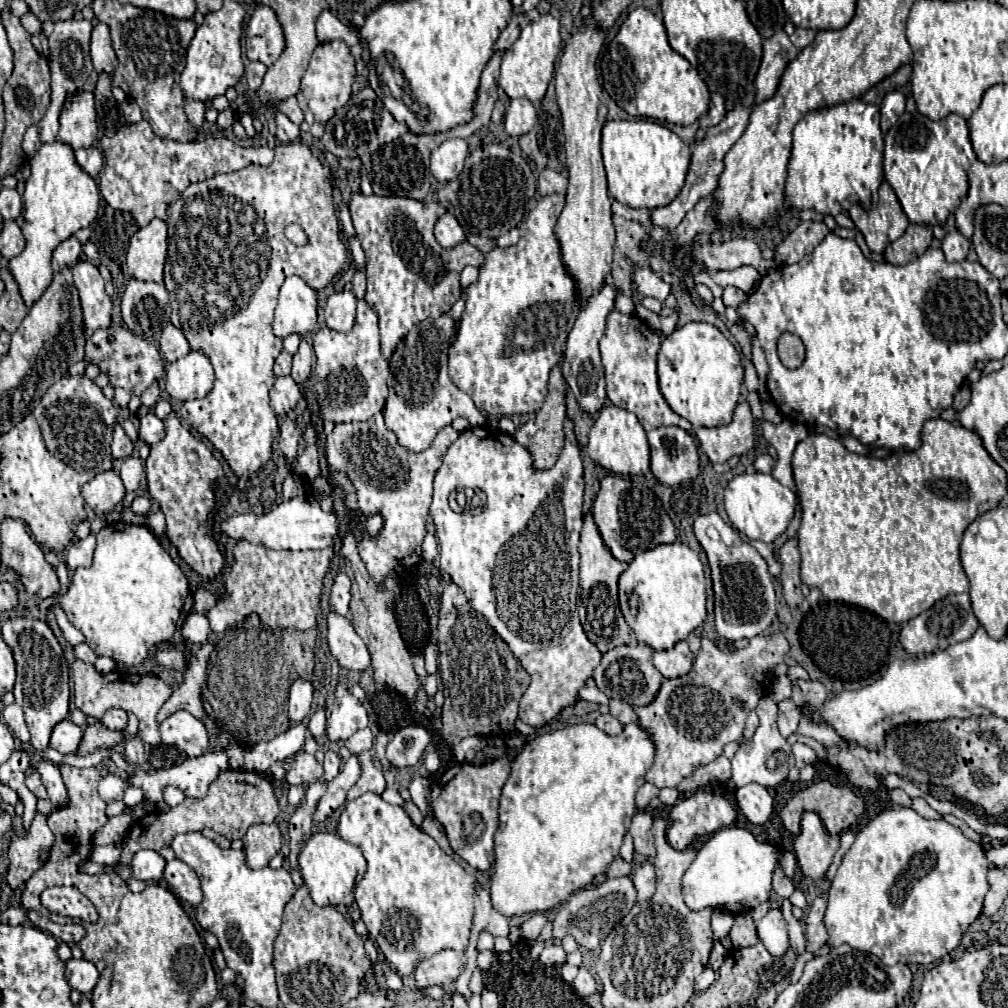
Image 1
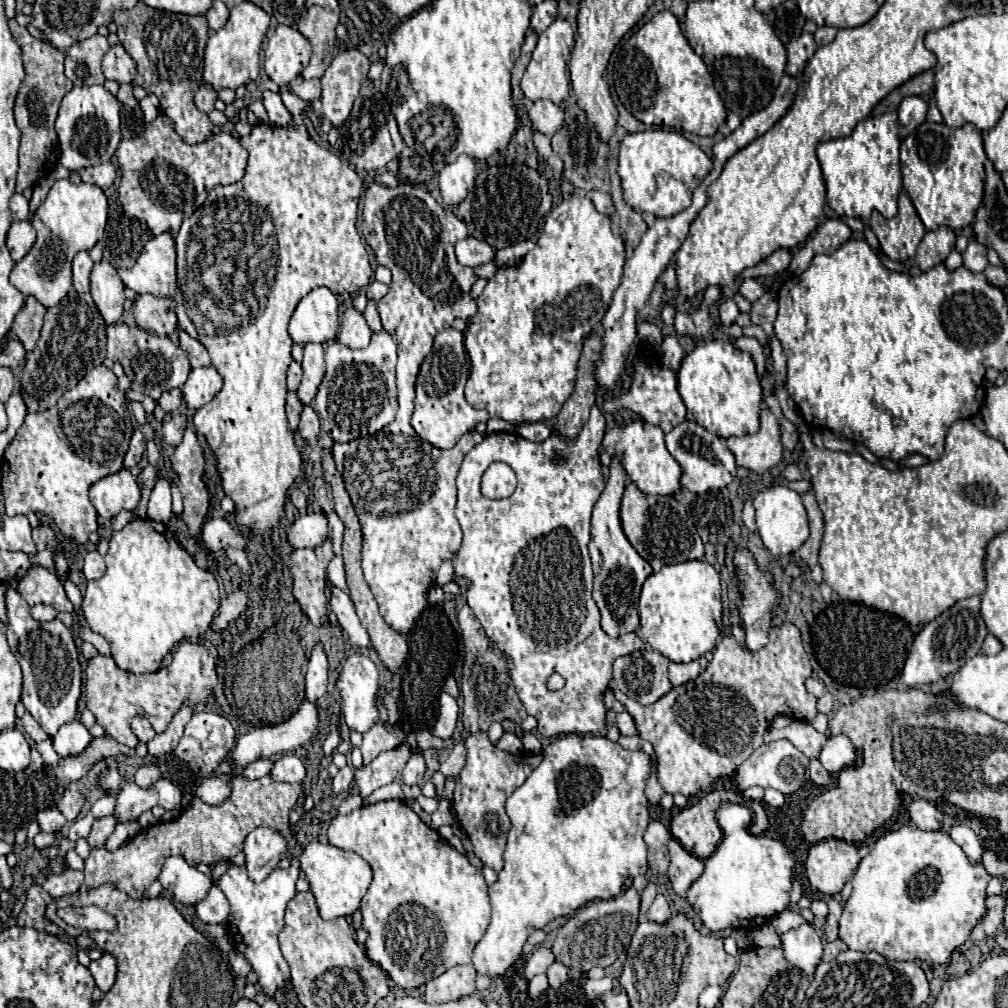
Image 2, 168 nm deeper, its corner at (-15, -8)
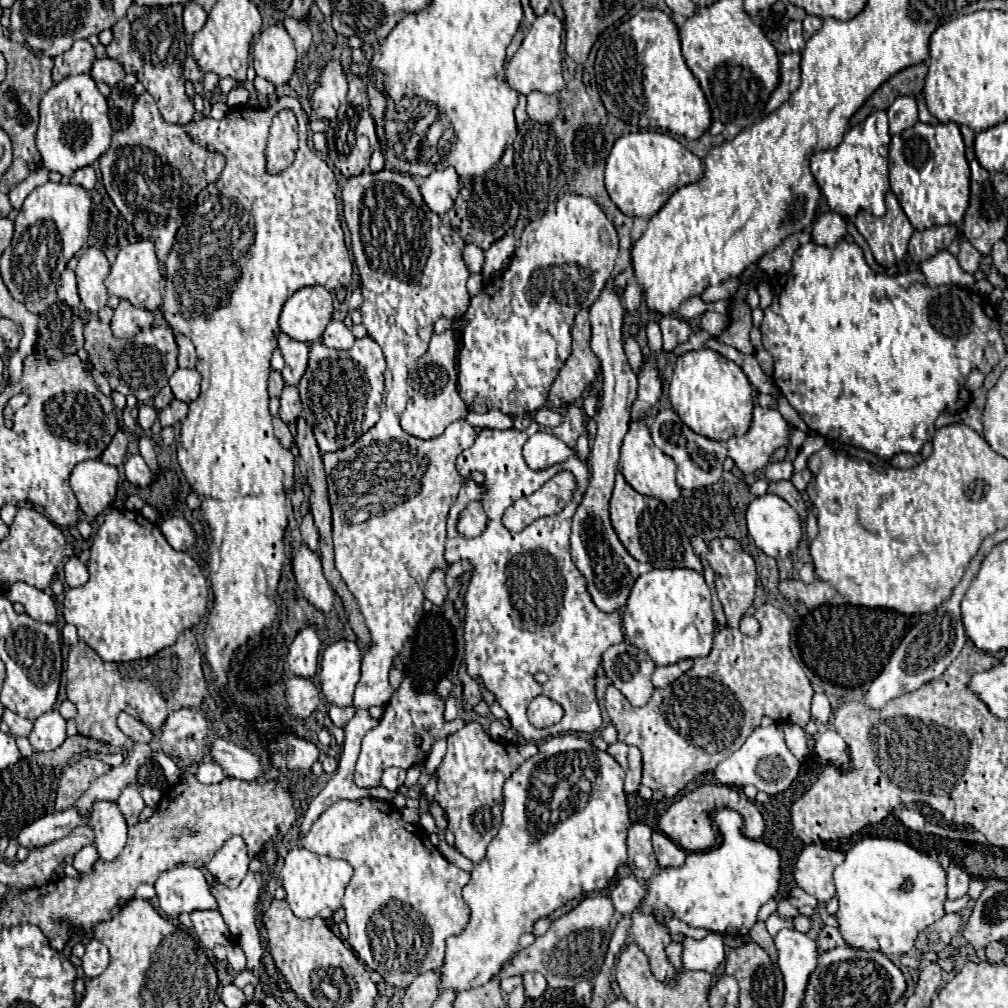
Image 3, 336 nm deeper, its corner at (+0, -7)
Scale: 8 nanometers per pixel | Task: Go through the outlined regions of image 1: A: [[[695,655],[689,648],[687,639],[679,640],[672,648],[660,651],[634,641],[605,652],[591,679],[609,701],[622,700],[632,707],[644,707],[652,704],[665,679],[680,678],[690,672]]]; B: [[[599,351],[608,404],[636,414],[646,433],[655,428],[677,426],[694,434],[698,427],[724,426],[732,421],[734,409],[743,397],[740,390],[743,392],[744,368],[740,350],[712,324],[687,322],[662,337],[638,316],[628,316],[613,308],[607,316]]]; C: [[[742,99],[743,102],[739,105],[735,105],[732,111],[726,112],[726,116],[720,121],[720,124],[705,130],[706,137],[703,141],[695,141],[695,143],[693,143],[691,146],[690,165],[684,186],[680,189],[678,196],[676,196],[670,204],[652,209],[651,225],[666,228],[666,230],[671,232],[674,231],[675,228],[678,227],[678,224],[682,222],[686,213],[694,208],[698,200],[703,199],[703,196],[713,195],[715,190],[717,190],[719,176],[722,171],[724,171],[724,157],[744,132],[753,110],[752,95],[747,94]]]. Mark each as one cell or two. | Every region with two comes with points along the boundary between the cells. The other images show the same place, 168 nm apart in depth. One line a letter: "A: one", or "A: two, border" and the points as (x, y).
A: two, border (655, 651), (652, 655), (652, 662), (654, 667), (665, 678)
B: two, border (663, 337), (656, 355), (656, 374), (659, 391), (667, 404), (684, 418), (693, 429)
C: one

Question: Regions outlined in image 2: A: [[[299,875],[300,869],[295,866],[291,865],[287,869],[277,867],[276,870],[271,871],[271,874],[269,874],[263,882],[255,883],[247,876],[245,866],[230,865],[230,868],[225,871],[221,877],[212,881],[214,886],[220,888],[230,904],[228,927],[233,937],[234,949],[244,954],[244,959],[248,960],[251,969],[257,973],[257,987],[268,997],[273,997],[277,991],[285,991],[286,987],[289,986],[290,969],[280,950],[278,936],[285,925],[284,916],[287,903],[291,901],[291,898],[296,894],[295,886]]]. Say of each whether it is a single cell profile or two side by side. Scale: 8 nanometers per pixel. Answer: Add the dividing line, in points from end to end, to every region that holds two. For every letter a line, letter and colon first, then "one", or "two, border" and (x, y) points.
A: one

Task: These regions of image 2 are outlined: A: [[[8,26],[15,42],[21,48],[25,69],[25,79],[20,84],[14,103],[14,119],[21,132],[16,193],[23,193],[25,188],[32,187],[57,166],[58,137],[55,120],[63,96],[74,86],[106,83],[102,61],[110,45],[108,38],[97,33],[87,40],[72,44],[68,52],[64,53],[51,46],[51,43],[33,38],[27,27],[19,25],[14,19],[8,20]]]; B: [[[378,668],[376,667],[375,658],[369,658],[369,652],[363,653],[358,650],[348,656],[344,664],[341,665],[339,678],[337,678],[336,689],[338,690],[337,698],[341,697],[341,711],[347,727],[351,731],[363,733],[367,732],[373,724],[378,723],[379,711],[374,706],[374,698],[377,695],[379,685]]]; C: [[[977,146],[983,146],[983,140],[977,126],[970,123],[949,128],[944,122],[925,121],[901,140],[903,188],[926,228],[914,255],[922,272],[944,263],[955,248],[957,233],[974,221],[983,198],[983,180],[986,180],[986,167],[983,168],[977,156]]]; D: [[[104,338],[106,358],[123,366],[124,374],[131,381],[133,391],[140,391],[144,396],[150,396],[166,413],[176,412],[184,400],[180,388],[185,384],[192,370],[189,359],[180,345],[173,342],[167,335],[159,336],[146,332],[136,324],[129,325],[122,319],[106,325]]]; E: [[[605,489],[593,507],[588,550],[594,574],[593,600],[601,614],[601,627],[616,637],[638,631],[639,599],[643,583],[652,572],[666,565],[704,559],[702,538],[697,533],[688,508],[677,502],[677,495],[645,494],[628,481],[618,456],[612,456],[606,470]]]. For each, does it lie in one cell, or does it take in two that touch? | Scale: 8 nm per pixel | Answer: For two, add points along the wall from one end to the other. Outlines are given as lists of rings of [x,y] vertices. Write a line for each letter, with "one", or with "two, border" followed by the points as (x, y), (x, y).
A: two, border (66, 53), (63, 59), (63, 72), (74, 85)
B: one
C: two, border (926, 231), (933, 230), (940, 225), (946, 225), (958, 232)
D: two, border (179, 389), (177, 387), (167, 389), (158, 400)
E: two, border (628, 481), (625, 484), (619, 506), (620, 524), (624, 535), (632, 547), (654, 571)

